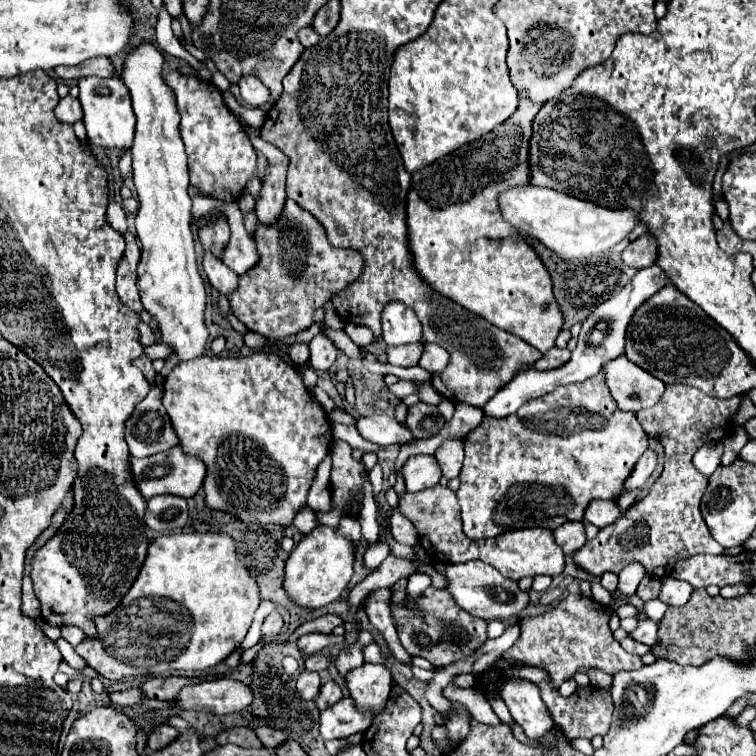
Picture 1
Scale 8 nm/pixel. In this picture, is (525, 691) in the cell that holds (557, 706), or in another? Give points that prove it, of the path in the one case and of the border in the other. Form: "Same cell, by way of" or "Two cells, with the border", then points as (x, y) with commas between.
Two cells, with the border (504, 678), (523, 678), (536, 684), (540, 689), (540, 696), (548, 709), (548, 714), (552, 717), (553, 726)

